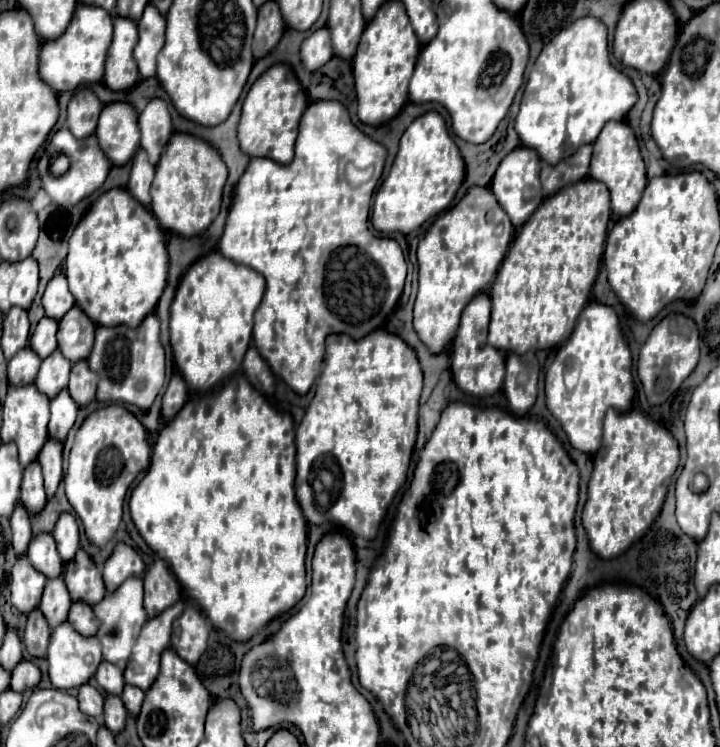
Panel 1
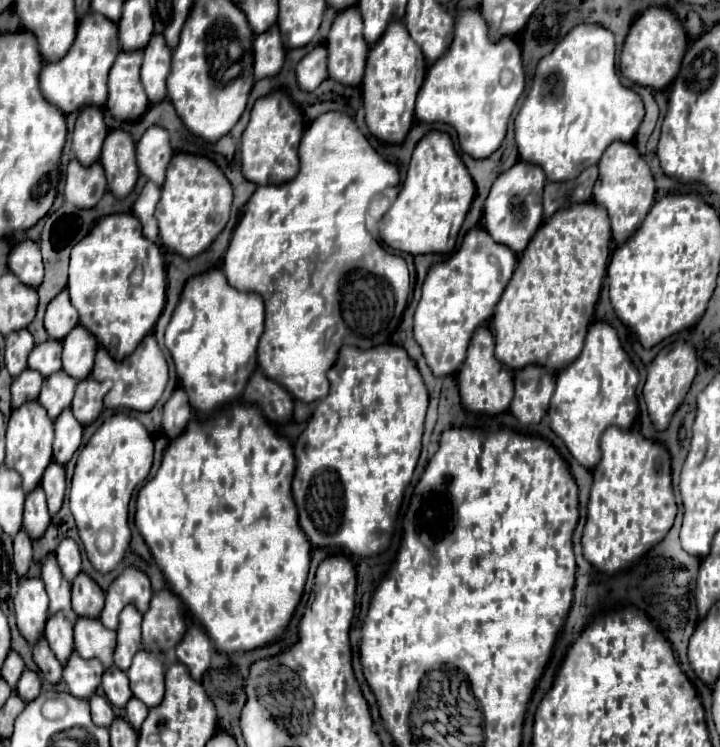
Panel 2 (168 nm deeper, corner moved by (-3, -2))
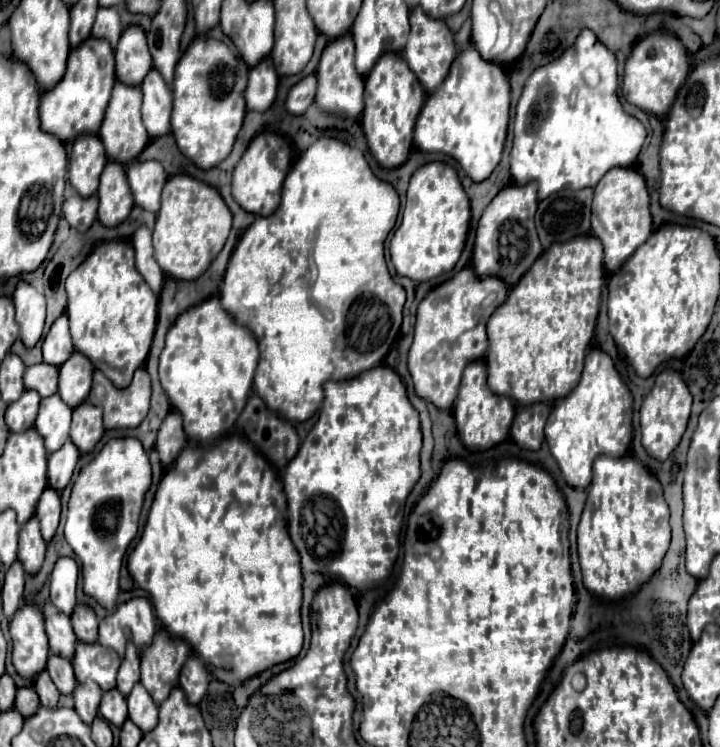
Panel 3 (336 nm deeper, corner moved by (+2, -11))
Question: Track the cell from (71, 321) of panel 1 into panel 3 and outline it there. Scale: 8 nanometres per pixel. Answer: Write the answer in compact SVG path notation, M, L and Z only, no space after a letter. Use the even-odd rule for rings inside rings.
M73 351L71 357L59 367L59 395L69 407L77 407L87 399L91 389L93 363L79 351Z

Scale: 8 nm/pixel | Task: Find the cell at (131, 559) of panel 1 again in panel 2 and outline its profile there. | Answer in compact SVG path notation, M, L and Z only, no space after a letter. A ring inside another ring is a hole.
M130 566L108 588L106 606L100 614L100 622L104 622L104 626L108 626L110 630L116 630L118 616L124 606L134 604L144 614L144 610L148 610L150 598L152 598L152 588L148 576L142 570Z

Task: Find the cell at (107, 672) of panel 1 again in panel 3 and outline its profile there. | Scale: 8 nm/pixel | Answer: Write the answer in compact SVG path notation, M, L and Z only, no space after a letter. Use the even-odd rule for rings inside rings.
M109 689L103 693L99 713L103 719L107 719L115 727L123 725L123 721L127 719L127 701L119 693L119 689Z

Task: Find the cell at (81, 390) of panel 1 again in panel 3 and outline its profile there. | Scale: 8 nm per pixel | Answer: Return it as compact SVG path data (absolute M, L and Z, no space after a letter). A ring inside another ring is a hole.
M83 401L73 409L71 423L71 441L77 445L81 453L89 453L97 441L103 437L103 421L101 409L89 401Z

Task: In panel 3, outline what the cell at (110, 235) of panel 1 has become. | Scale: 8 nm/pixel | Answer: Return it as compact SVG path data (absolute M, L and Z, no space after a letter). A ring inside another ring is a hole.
M113 239L97 243L87 259L67 275L65 289L75 349L117 387L127 387L135 369L147 359L159 305L157 295L135 267L135 249L131 241Z

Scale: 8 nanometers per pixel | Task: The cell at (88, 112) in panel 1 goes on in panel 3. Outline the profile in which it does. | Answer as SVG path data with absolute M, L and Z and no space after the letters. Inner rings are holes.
M79 135L69 157L69 181L81 197L89 197L99 187L99 175L107 163L105 147L97 135Z

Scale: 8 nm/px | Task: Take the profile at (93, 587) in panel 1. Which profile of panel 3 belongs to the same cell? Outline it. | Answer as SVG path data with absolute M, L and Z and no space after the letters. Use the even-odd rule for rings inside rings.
M75 605L73 613L71 613L71 623L73 623L75 635L79 641L85 641L85 643L97 641L99 619L89 605Z

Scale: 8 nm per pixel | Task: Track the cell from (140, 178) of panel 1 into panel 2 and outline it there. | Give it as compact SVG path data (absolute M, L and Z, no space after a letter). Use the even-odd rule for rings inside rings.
M148 182L148 184L144 186L142 194L138 196L138 200L136 200L136 204L134 204L134 210L132 210L132 214L136 214L136 218L140 218L144 236L146 236L150 242L156 242L156 246L160 246L158 224L156 224L156 216L154 216L154 210L156 210L158 200L160 200L160 188L154 186L152 182Z

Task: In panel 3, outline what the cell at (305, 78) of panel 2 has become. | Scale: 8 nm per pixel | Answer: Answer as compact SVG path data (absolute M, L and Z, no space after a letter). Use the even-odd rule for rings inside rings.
M315 73L303 77L299 83L295 83L291 89L289 89L289 95L287 95L287 109L289 113L293 115L301 115L307 111L307 107L313 103L315 99L315 89L317 89L317 77Z

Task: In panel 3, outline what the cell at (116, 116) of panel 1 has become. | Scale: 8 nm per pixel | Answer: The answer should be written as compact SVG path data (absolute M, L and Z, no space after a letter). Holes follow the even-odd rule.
M109 159L99 183L99 221L107 227L119 225L133 207L133 195L127 183L125 169L119 161Z

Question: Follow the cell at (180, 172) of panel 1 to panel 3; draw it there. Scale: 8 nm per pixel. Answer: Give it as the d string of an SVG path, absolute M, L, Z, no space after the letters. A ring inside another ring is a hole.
M171 175L163 187L161 209L153 227L153 247L159 267L175 279L197 279L223 249L231 219L233 215L215 187L189 175Z

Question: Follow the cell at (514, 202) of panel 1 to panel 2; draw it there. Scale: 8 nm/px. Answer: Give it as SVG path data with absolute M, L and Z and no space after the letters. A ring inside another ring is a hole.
M522 160L516 162L512 170L506 170L504 174L500 174L500 178L496 178L484 202L484 218L482 218L482 226L494 238L494 242L508 246L516 254L524 252L524 246L528 246L528 242L532 240L542 222L544 182L546 182L544 170L540 170L540 166L536 164L528 164Z

